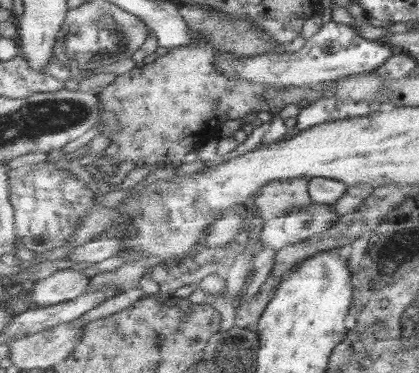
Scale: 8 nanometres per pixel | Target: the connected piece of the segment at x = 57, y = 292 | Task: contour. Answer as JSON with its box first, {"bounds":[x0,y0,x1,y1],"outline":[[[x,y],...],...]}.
{"bounds":[31,269,89,308],"outline":[[[63,269],[34,283],[31,301],[37,307],[45,308],[75,300],[89,290],[89,280],[82,270]]]}

